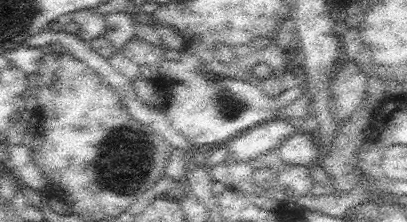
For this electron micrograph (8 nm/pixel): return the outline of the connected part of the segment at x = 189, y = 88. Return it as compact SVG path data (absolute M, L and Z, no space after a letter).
M129 39L121 47L120 52L138 66L153 65L160 79L170 81L170 85L174 83L172 95L163 107L166 119L196 151L207 151L219 144L228 143L249 128L270 121L278 109L300 97L307 87L307 83L302 82L280 92L276 97L266 97L258 85L210 73L195 53L180 52L180 60L162 61L161 47L148 45L136 39Z

